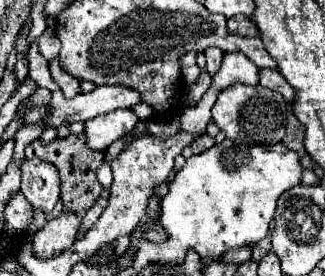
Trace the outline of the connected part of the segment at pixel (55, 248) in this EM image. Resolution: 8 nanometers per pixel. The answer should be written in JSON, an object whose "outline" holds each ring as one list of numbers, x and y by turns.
{"outline":[[63,211,57,219,49,219,31,239,33,255,39,259,51,259,69,249,77,237,79,223,81,219,77,215,69,215,69,211]]}

